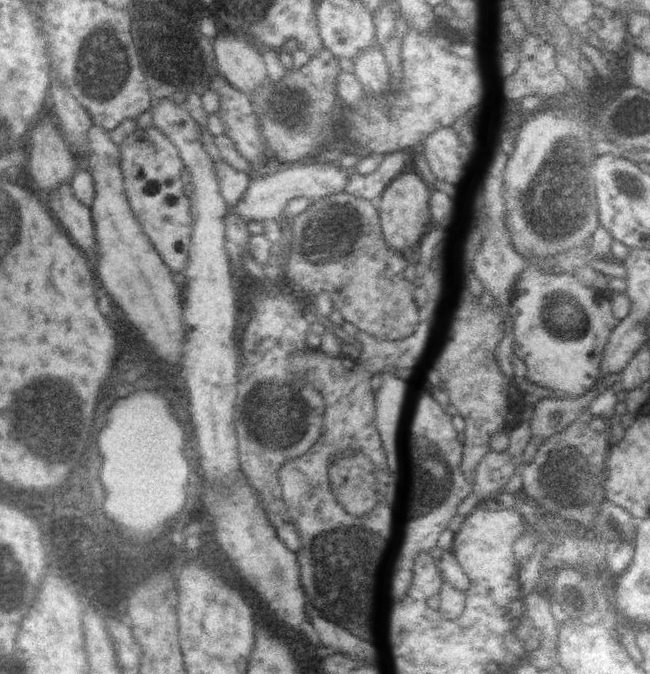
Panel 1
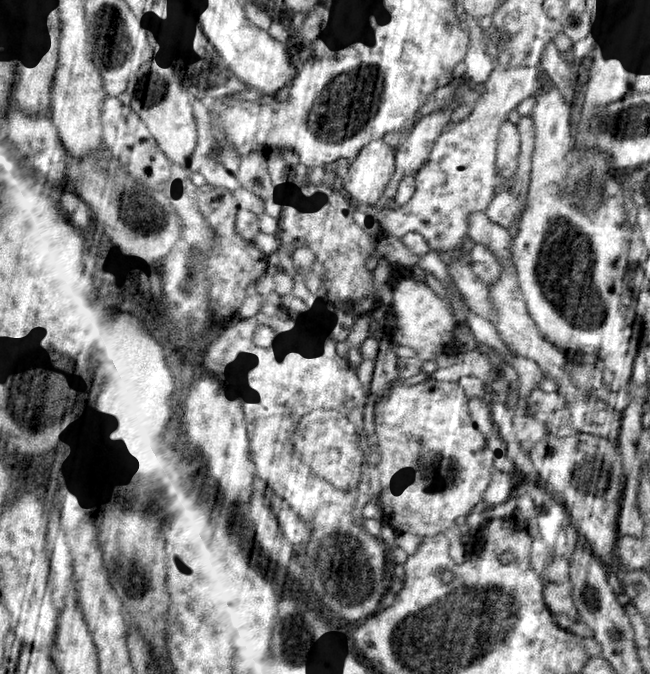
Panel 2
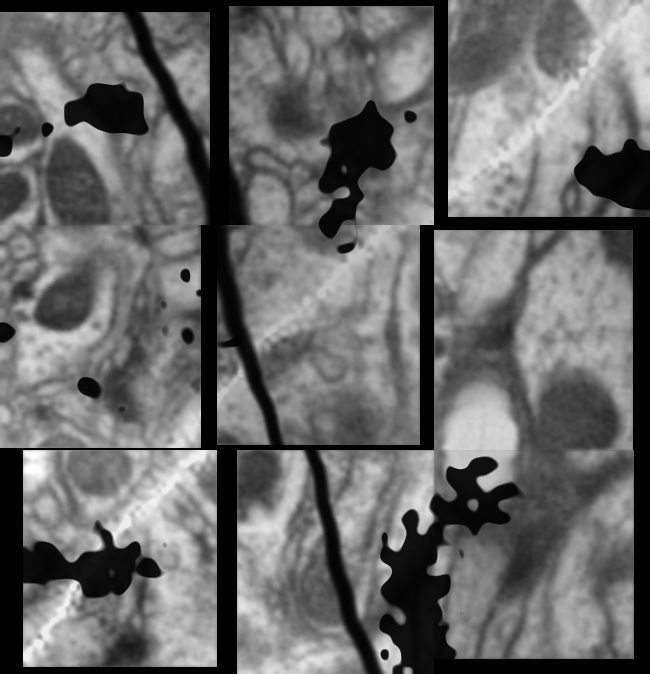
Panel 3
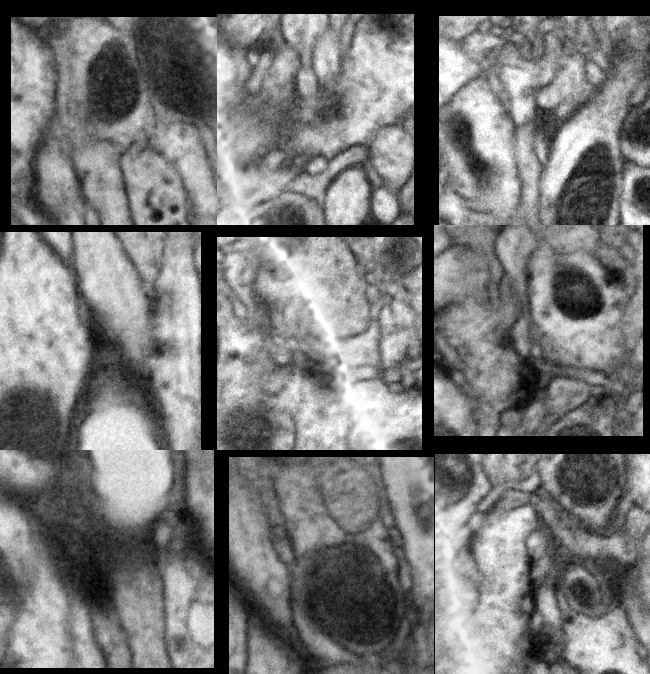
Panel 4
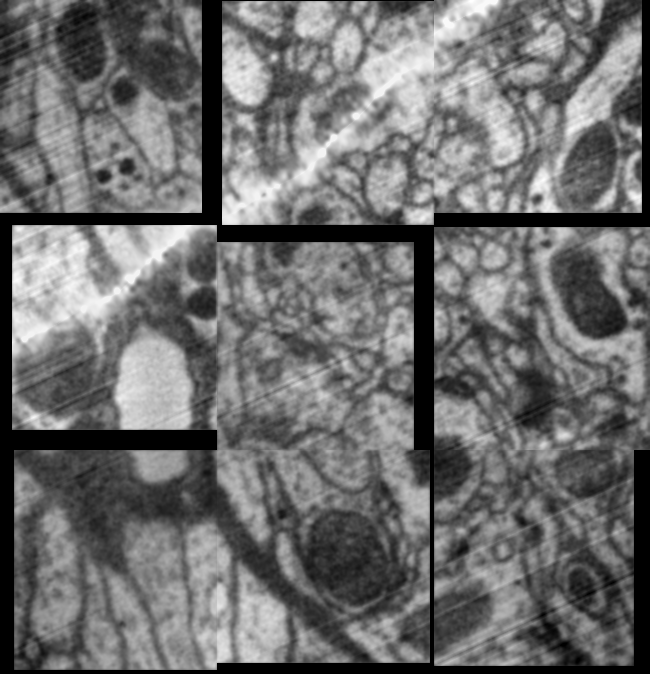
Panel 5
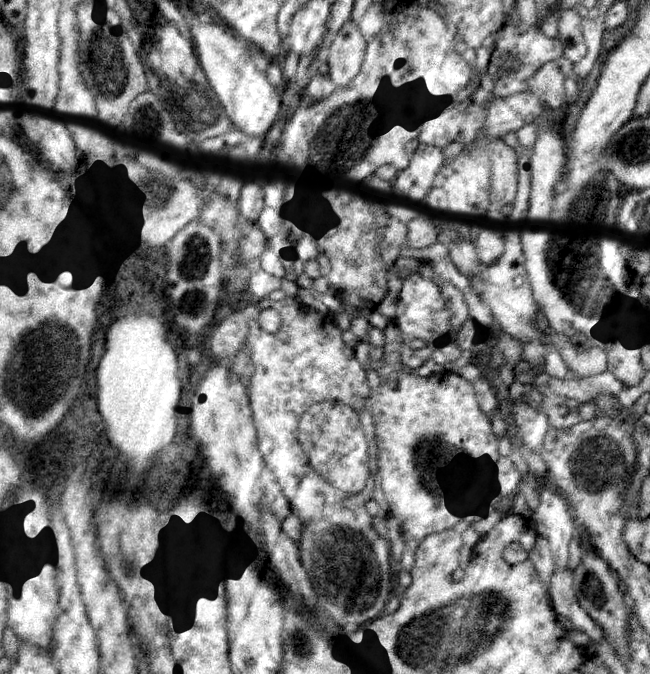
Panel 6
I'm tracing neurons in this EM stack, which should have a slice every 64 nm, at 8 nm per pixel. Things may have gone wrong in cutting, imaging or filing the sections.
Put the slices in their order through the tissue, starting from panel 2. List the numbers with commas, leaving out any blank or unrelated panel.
2, 6, 5, 3, 4, 1

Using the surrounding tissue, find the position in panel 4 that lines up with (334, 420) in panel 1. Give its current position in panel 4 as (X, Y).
(305, 439)

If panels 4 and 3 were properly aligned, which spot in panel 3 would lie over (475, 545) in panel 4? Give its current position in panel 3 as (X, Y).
(199, 545)

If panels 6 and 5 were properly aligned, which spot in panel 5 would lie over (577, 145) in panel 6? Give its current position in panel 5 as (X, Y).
(582, 105)

